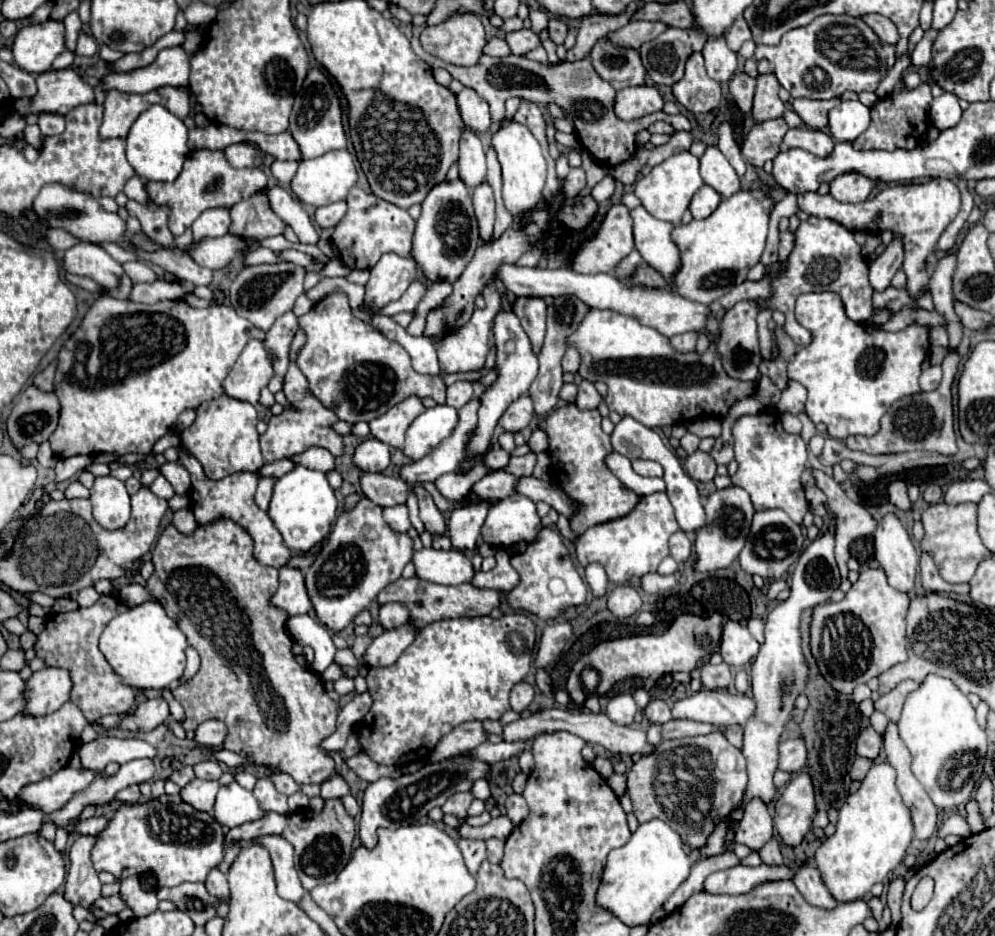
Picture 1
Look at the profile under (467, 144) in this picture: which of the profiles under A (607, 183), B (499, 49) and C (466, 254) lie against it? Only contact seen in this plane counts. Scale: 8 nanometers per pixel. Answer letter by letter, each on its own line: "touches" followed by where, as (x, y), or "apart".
A: apart
B: apart
C: touches (464, 182)

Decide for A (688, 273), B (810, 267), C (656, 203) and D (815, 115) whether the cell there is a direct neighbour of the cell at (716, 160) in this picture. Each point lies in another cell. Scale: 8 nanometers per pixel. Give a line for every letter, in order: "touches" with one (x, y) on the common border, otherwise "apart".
A: touches (733, 193)
B: apart
C: touches (700, 172)
D: apart

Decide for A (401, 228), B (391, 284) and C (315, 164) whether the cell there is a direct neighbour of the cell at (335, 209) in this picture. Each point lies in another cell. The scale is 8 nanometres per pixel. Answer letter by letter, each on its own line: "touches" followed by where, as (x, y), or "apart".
A: touches (344, 214)
B: apart
C: touches (330, 203)

